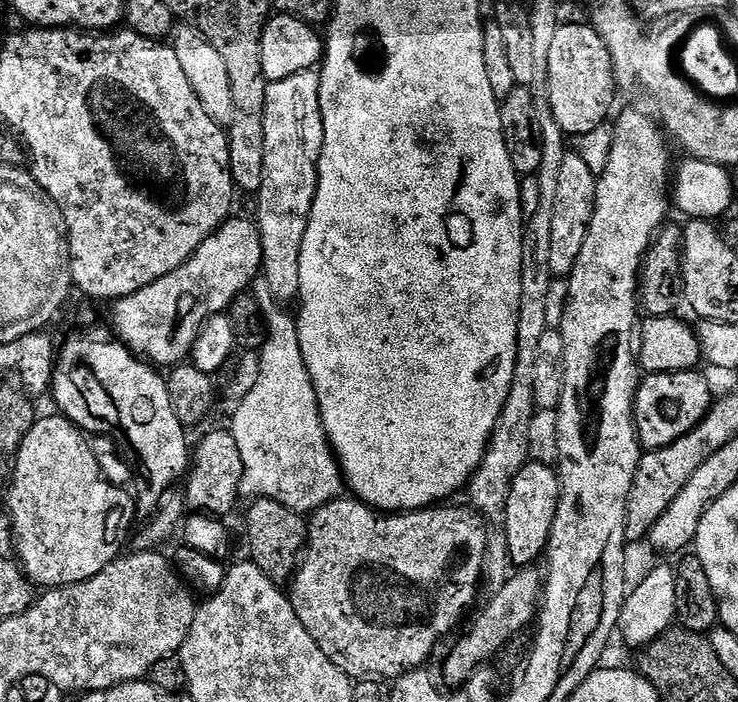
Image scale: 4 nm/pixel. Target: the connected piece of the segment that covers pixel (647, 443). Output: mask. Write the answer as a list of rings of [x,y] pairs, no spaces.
[[[696,370],[654,372],[639,381],[634,392],[634,419],[636,435],[645,449],[670,446],[704,421],[705,414],[714,403],[714,395],[707,378],[698,373]]]

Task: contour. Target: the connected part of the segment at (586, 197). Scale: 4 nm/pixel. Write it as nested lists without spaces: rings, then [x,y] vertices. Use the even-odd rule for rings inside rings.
[[[579,151],[561,155],[560,169],[554,181],[556,193],[552,196],[552,233],[548,236],[548,268],[556,276],[567,278],[582,254],[582,242],[586,242],[588,227],[592,221],[592,209],[596,205],[596,182],[598,176],[586,166]]]

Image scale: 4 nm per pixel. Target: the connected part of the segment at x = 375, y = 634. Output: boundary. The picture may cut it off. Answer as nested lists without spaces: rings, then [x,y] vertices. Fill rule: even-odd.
[[[337,498],[317,508],[311,513],[306,524],[306,547],[302,552],[302,559],[291,577],[292,592],[290,599],[302,626],[318,642],[322,654],[338,666],[353,681],[371,680],[373,678],[384,678],[380,676],[392,676],[399,678],[405,672],[410,672],[421,667],[420,664],[432,652],[432,647],[443,638],[447,632],[452,632],[456,628],[456,623],[468,612],[468,607],[476,600],[476,595],[480,592],[482,581],[476,576],[476,531],[482,527],[482,520],[475,511],[467,510],[463,512],[460,508],[444,508],[441,512],[436,512],[431,516],[431,511],[417,510],[415,512],[401,512],[399,514],[385,514],[377,509],[369,508],[363,500],[355,498]],[[384,536],[392,536],[388,544],[384,544]]]

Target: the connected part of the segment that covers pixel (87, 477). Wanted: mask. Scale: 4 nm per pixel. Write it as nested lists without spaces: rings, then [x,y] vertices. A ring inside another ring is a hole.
[[[53,414],[45,418],[37,419],[32,429],[24,435],[24,440],[20,443],[20,447],[16,449],[14,457],[14,465],[16,469],[12,472],[12,485],[8,488],[8,507],[6,512],[12,518],[12,535],[15,537],[15,553],[18,557],[19,565],[23,574],[27,576],[33,585],[39,586],[41,589],[49,590],[53,588],[61,588],[64,585],[82,583],[83,580],[94,578],[103,570],[105,565],[121,555],[120,539],[124,536],[124,531],[128,528],[128,523],[132,520],[132,515],[138,512],[138,504],[128,492],[123,492],[116,484],[111,484],[104,477],[104,472],[100,469],[100,464],[96,461],[96,456],[92,453],[92,448],[87,444],[85,433],[71,421],[64,418],[60,414]]]

